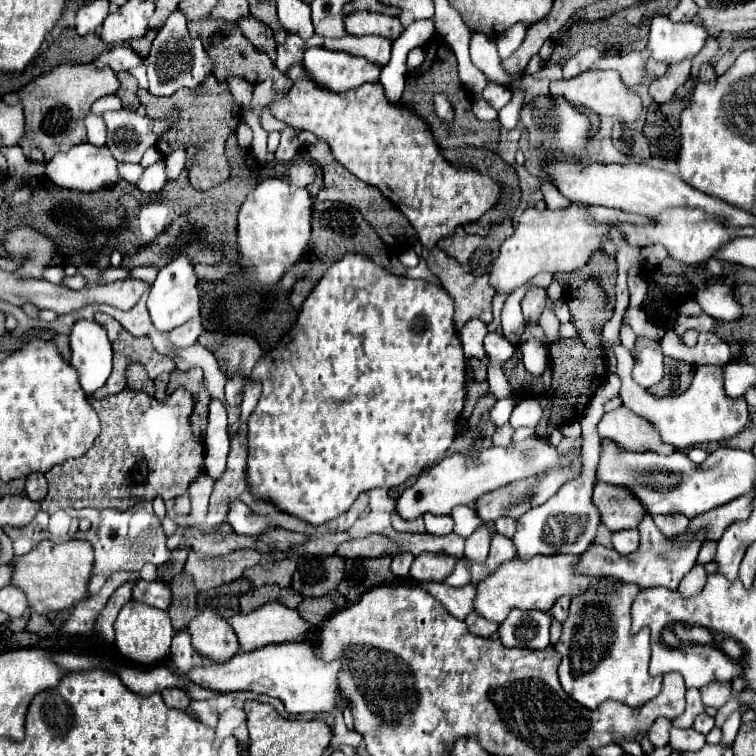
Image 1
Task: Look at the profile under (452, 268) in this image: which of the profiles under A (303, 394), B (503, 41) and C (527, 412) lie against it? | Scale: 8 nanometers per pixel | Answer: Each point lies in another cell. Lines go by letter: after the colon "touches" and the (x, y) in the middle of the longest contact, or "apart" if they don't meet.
A: touches (454, 304)
B: apart
C: apart

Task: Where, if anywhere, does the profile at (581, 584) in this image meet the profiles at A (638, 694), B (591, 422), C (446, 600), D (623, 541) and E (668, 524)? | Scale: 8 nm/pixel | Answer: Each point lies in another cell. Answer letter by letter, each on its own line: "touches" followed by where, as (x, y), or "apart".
A: touches (584, 591)
B: touches (547, 555)
C: touches (474, 595)
D: apart
E: apart

